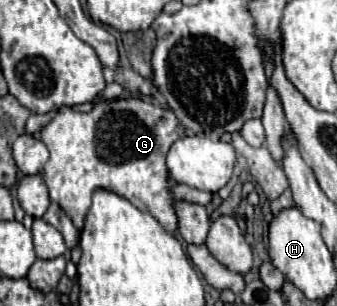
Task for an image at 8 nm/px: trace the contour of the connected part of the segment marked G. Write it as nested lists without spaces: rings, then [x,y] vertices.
[[[141,97],[99,101],[89,113],[79,113],[79,111],[73,111],[71,107],[61,107],[51,119],[51,123],[41,129],[41,141],[47,145],[51,153],[49,161],[41,171],[41,177],[49,189],[49,197],[61,205],[61,209],[69,215],[69,219],[75,223],[77,229],[83,229],[83,219],[91,205],[91,191],[95,187],[103,187],[103,189],[115,191],[117,195],[123,195],[141,211],[151,213],[163,225],[165,231],[173,233],[177,229],[175,203],[187,201],[197,205],[209,205],[213,199],[213,195],[207,191],[199,191],[177,183],[167,171],[167,165],[165,165],[167,151],[177,139],[185,135],[187,135],[185,127],[173,115],[171,109],[161,109],[157,105],[151,105]]]

